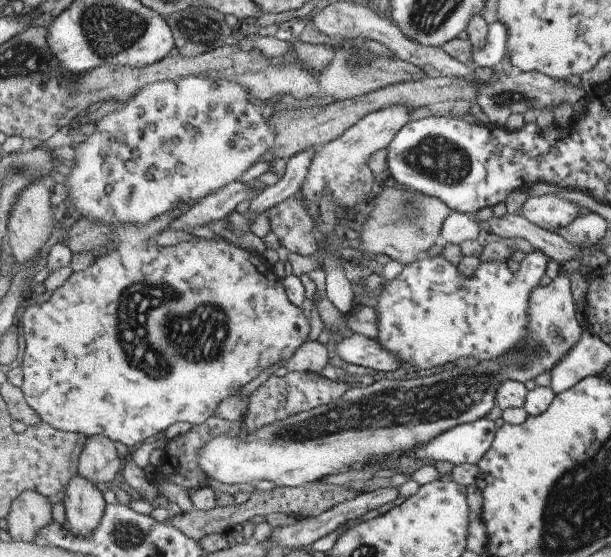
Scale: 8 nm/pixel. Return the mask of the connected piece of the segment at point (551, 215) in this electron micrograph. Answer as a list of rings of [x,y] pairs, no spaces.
[[[531,195],[520,208],[525,220],[550,233],[556,233],[585,212],[575,204],[551,195]]]

